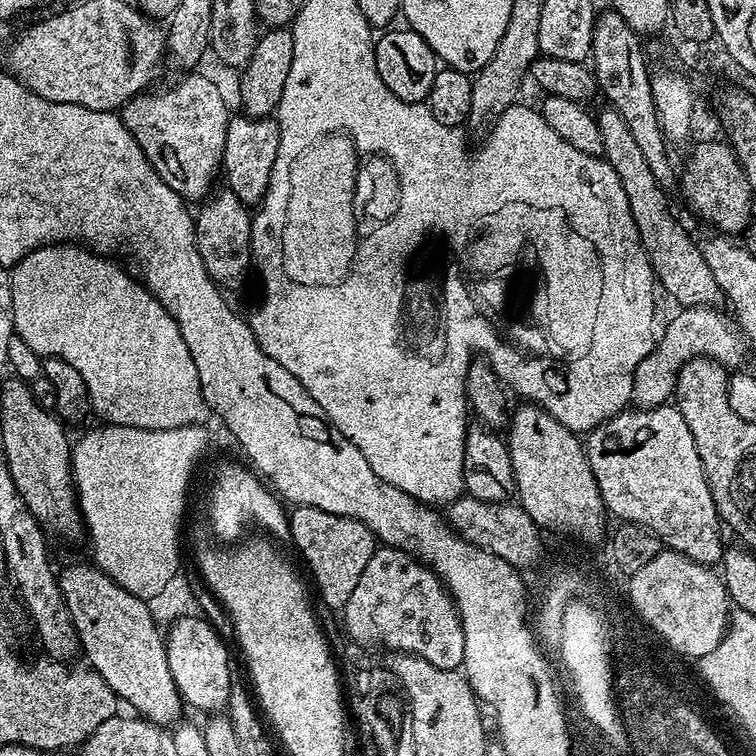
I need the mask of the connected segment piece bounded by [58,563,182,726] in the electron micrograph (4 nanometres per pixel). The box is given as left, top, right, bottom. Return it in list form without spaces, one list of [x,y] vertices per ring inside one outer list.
[[[68,564],[58,572],[60,581],[60,593],[64,595],[64,601],[70,612],[70,618],[74,622],[76,637],[80,639],[79,651],[84,652],[87,663],[92,671],[96,672],[114,690],[114,694],[121,701],[129,704],[133,713],[139,714],[143,719],[154,725],[171,725],[177,719],[182,701],[180,692],[176,689],[174,678],[170,674],[170,666],[166,662],[166,640],[156,629],[156,620],[152,617],[149,601],[130,594],[121,584],[116,584],[100,571],[99,568],[88,564]]]

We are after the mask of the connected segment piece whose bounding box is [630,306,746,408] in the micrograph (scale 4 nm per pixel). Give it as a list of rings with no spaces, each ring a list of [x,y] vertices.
[[[716,306],[702,308],[681,307],[680,313],[659,333],[656,348],[642,358],[632,375],[631,403],[636,408],[658,408],[673,399],[676,375],[685,362],[694,356],[709,356],[725,366],[736,366],[744,356],[745,337],[731,315],[723,316]]]

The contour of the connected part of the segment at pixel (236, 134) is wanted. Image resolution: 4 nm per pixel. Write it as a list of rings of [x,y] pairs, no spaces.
[[[245,114],[233,115],[228,121],[228,129],[226,130],[226,146],[222,154],[222,176],[226,179],[226,187],[234,194],[238,194],[238,198],[242,203],[249,206],[258,206],[264,200],[266,190],[270,186],[270,174],[274,170],[274,158],[278,158],[278,146],[280,145],[280,126],[275,119],[261,118],[256,119]]]

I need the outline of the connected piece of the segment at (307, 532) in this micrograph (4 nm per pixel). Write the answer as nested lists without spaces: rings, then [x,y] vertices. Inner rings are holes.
[[[296,506],[290,512],[292,539],[298,551],[304,555],[312,576],[316,579],[316,588],[320,596],[336,610],[343,609],[344,603],[354,594],[366,562],[376,553],[378,541],[371,530],[354,518],[330,514],[326,510]]]

